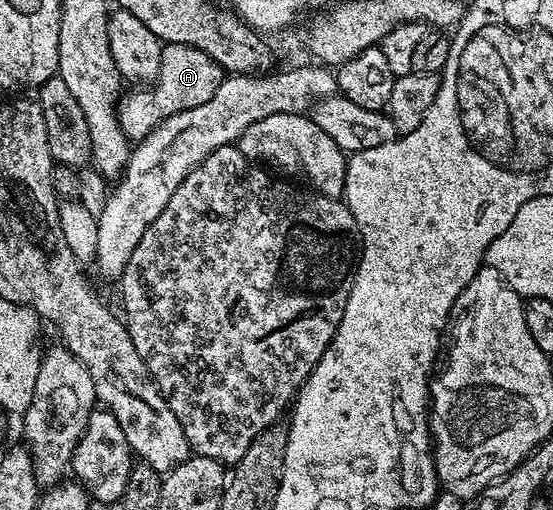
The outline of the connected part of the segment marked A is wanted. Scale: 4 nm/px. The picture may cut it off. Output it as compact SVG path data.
M164 44L159 79L151 86L140 86L122 100L122 123L129 141L145 140L163 120L187 108L210 102L214 90L226 78L225 69L216 57L194 44Z

